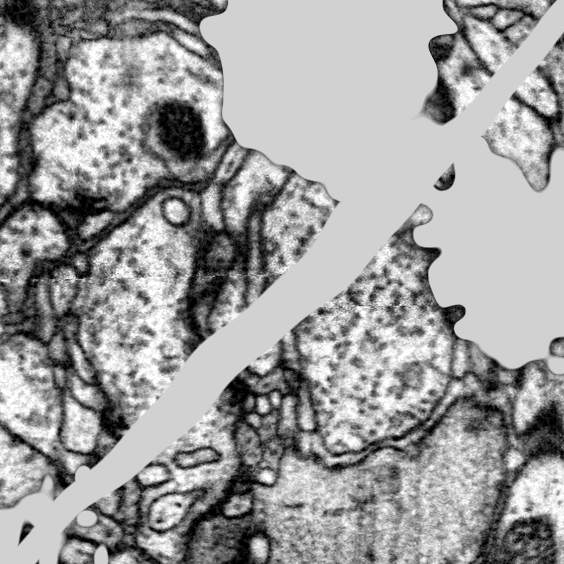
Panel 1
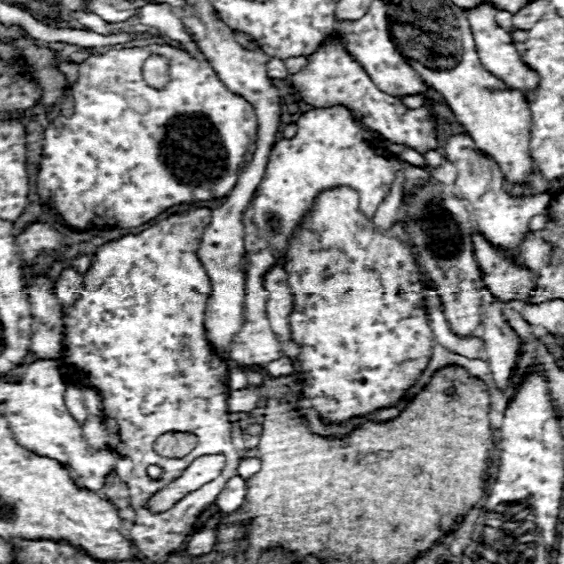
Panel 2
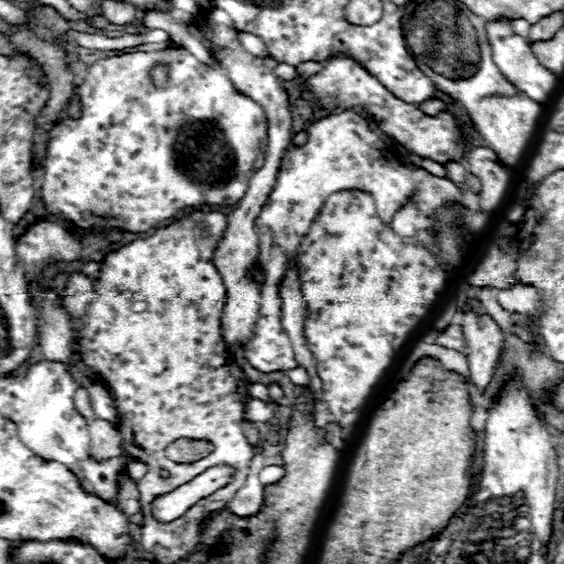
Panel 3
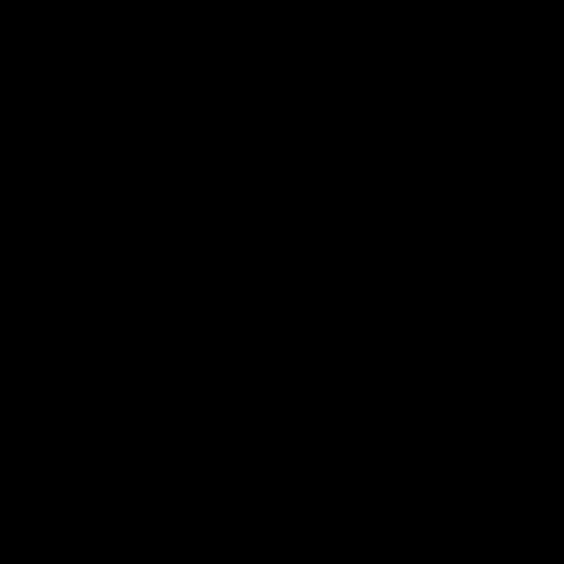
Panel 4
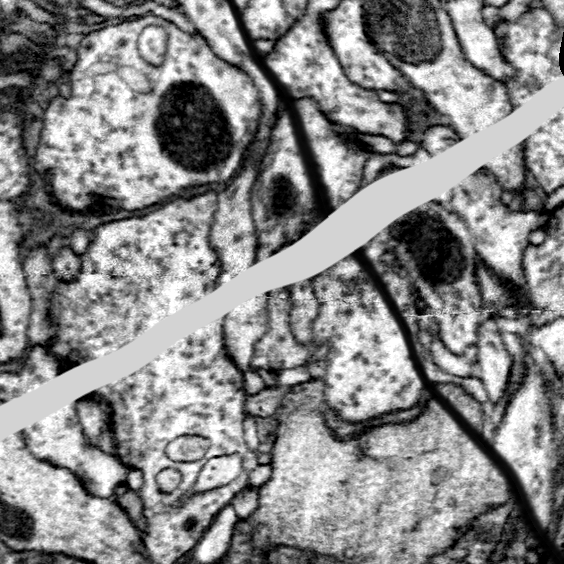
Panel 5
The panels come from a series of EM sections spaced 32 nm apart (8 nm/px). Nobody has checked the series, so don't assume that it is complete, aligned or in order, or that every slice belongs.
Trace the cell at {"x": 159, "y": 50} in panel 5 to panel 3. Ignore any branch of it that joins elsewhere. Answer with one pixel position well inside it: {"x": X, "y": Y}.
{"x": 159, "y": 73}

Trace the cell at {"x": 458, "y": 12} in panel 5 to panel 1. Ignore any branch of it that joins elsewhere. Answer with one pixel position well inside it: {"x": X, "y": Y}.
{"x": 530, "y": 86}

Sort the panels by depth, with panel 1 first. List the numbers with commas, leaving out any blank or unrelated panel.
1, 3, 2, 5

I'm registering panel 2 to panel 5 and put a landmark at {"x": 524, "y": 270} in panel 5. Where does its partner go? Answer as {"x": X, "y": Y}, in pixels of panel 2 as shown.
{"x": 524, "y": 252}

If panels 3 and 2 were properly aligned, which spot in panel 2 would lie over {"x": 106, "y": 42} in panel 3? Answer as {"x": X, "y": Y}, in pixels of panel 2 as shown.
{"x": 102, "y": 40}

